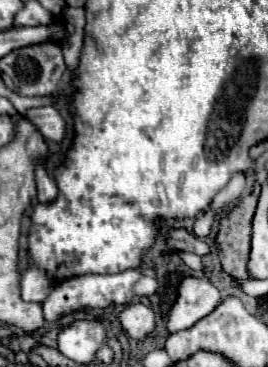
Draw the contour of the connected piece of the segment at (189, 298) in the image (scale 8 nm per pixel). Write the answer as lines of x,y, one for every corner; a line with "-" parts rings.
187,276
179,282
177,288
177,300
173,302
165,328
169,334
191,328
197,320
207,316
217,308
221,302
221,296
217,292
217,286
213,286
205,278

